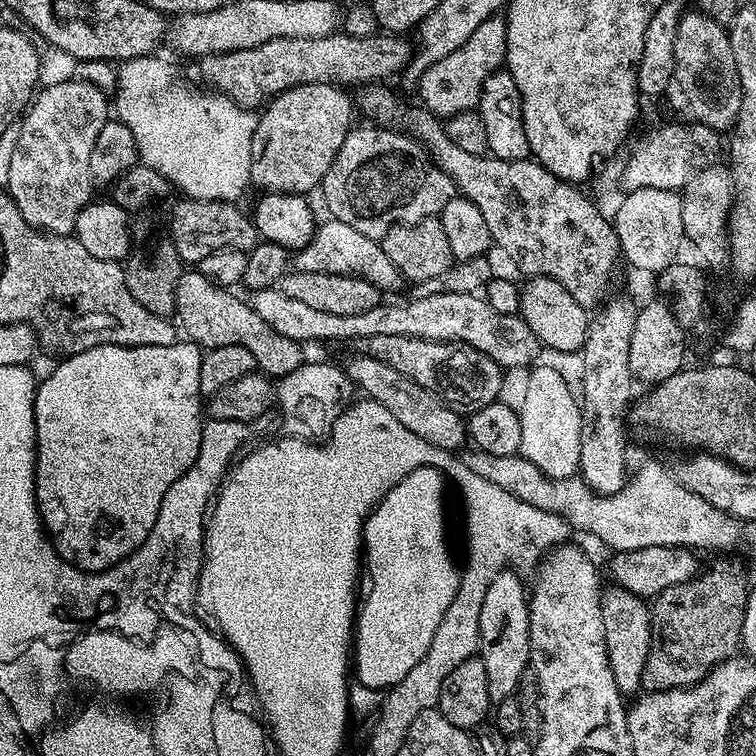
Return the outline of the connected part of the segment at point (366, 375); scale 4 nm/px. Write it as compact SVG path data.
M363 354L352 356L346 363L348 381L352 383L353 389L360 388L365 397L378 406L386 406L394 418L398 418L400 427L410 430L418 438L422 438L424 444L429 444L435 448L444 448L450 453L455 453L456 448L463 449L466 444L466 420L461 413L454 408L449 408L444 401L439 400L430 390L410 382L406 374L398 374L398 370L393 370L391 366L386 366L386 362L378 362L378 358L370 358Z

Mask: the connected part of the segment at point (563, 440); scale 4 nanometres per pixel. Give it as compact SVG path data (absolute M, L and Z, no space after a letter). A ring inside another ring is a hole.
M551 363L539 364L527 369L524 393L518 403L522 422L519 455L534 462L534 466L538 466L552 479L564 480L567 476L577 475L580 466L580 431L584 420L577 397L567 388L556 367Z

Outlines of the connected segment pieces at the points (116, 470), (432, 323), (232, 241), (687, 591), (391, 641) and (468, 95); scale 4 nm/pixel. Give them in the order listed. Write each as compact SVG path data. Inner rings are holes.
M177 342L170 346L114 346L103 344L85 352L61 359L60 365L45 380L39 381L34 402L34 422L36 423L36 509L40 512L40 522L44 525L47 539L53 553L61 556L67 564L84 572L104 572L128 556L146 538L158 518L163 495L180 475L186 474L198 458L199 444L202 442L204 424L202 416L202 393L200 390L200 357L202 348L193 342Z
M279 287L252 292L250 303L259 317L278 334L299 342L305 340L363 342L366 338L374 338L374 334L398 334L410 338L446 340L454 344L468 344L474 350L486 354L486 358L490 358L504 370L527 369L537 359L535 356L542 352L535 334L519 315L498 314L498 310L490 310L483 295L471 292L416 296L409 304L381 302L370 310L362 310L362 314L326 314L323 310L314 310L311 306L305 306L303 302L297 302L295 298L286 298L286 294L282 294Z
M180 198L172 208L172 217L166 223L166 231L178 250L181 261L188 266L199 265L206 254L214 250L233 248L249 253L258 243L256 225L247 215L236 209L235 203L226 200L194 200Z
M732 560L729 564L720 564L716 568L716 572L708 572L697 575L695 580L687 580L678 586L670 586L666 591L655 597L654 603L650 608L650 619L652 622L652 648L648 651L646 664L642 670L642 688L644 692L668 692L672 688L686 688L690 684L697 684L703 678L705 670L711 669L720 663L721 660L727 660L741 647L740 631L742 630L742 622L744 621L744 611L746 610L746 602L748 601L748 589L750 581L744 573L744 568L738 561Z
M419 467L418 470L411 471L406 478L392 487L380 499L375 508L368 513L368 518L364 521L362 529L362 560L366 565L366 572L368 568L368 580L372 585L369 586L368 593L365 596L363 593L358 604L358 611L354 616L354 676L355 679L357 676L368 688L391 690L398 682L402 682L402 678L406 678L406 674L410 674L410 670L426 654L426 650L434 638L434 630L438 630L438 622L442 622L442 614L446 614L450 602L454 602L454 594L460 585L460 572L458 571L458 564L452 561L452 556L448 553L447 542L444 541L444 484L446 488L443 473L437 471L436 468Z
M493 14L489 20L482 22L454 54L446 54L438 62L427 68L418 81L420 100L425 109L437 118L447 118L459 112L473 111L480 102L480 90L486 78L492 72L501 71L506 60L506 26L505 17Z

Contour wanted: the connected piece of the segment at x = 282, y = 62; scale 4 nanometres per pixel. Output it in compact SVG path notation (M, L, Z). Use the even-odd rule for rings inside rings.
M337 30L322 38L274 38L253 48L218 52L199 61L200 76L209 89L229 97L241 108L256 110L269 98L296 84L332 81L340 86L380 82L408 67L410 44L400 34L377 34L366 38L347 36Z

